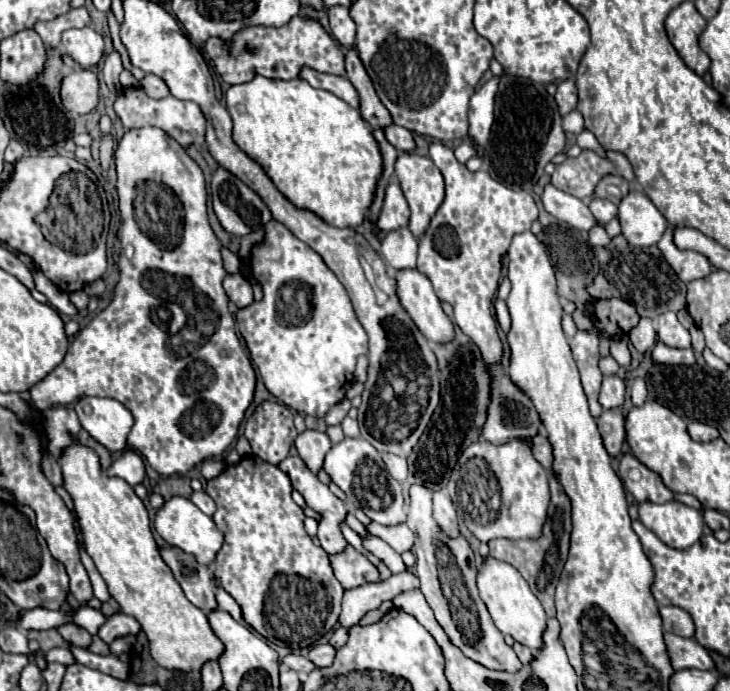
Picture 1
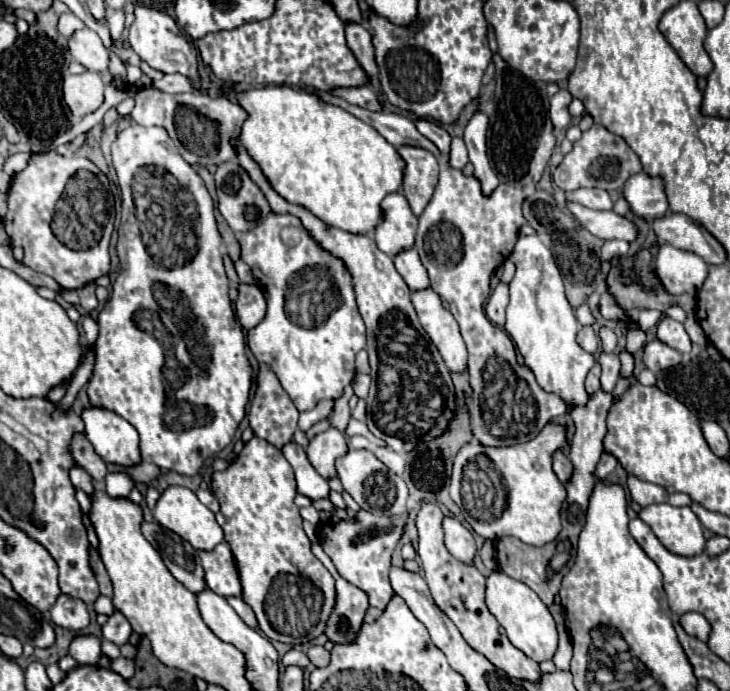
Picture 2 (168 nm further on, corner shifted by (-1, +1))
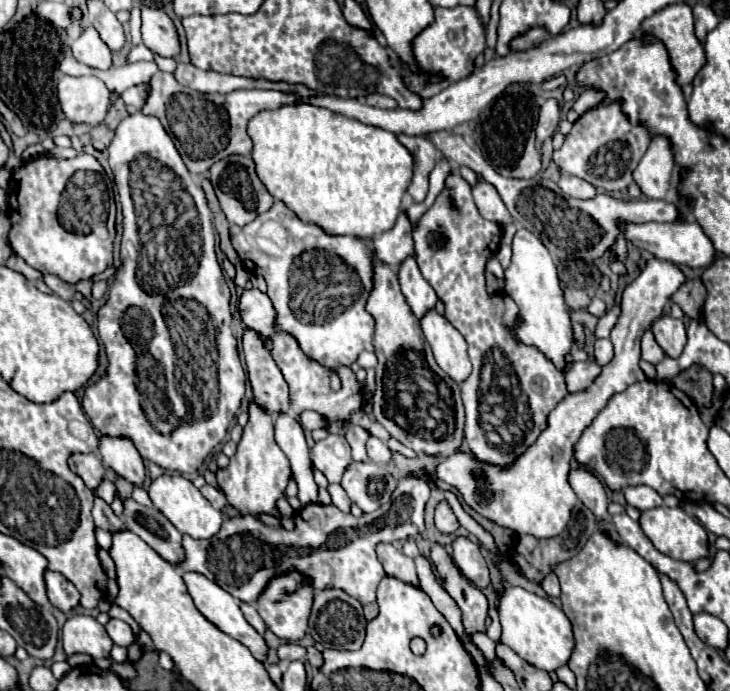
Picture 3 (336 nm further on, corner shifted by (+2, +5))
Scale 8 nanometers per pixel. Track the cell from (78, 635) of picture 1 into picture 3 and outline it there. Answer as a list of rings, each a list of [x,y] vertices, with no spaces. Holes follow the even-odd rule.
[[[46,570],[44,574],[46,578],[46,590],[48,590],[48,598],[50,602],[62,610],[62,612],[70,612],[72,608],[76,608],[80,604],[80,592],[72,586],[72,582],[68,582],[62,574],[50,572]]]

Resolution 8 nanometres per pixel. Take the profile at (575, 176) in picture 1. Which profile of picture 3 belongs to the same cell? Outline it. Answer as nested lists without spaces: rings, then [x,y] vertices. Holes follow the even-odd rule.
[[[600,104],[574,122],[562,148],[554,152],[554,164],[562,174],[578,176],[606,192],[622,192],[630,186],[632,172],[646,154],[648,144],[650,134],[642,126],[632,126],[616,104]]]

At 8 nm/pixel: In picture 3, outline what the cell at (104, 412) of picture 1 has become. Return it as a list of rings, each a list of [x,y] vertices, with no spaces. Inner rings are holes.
[[[102,436],[98,450],[100,450],[102,462],[108,464],[118,476],[126,478],[134,486],[142,486],[146,468],[132,440],[120,438],[120,436]]]

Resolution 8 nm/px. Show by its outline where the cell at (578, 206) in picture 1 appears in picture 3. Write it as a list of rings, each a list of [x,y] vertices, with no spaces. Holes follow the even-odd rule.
[[[618,222],[618,228],[620,228],[620,236],[624,236],[640,250],[652,252],[656,258],[664,258],[676,264],[688,264],[692,268],[706,268],[714,260],[714,246],[698,222],[674,222],[674,224]]]

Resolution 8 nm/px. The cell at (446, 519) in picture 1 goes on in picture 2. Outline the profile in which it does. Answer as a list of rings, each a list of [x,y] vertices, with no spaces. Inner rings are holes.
[[[445,518],[443,520],[443,530],[445,530],[445,546],[447,550],[463,564],[473,564],[473,558],[477,554],[477,544],[473,534],[461,526],[459,520],[455,518]]]

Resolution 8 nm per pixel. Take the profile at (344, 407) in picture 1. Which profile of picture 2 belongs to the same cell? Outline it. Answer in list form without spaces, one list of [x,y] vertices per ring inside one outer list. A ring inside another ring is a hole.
[[[329,428],[323,434],[317,434],[309,446],[307,446],[307,458],[313,464],[313,468],[327,480],[337,476],[335,470],[335,460],[341,458],[343,454],[347,454],[349,444],[343,432]]]

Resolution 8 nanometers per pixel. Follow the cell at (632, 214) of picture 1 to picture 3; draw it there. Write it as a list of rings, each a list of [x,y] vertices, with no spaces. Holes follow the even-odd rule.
[[[654,136],[644,158],[640,160],[638,168],[634,170],[634,182],[642,190],[644,196],[660,200],[672,188],[672,172],[674,172],[674,158],[670,150],[670,142],[662,136]]]

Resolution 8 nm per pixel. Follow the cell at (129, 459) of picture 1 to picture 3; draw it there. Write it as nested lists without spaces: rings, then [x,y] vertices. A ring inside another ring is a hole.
[[[108,478],[102,480],[102,484],[96,488],[96,494],[100,494],[100,498],[104,498],[108,504],[112,504],[114,496],[116,496],[116,486],[114,482],[110,482]]]

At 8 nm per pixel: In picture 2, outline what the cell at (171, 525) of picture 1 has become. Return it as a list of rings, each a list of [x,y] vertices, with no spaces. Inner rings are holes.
[[[167,486],[161,492],[161,496],[159,496],[157,504],[155,504],[153,516],[155,516],[155,520],[161,526],[165,526],[165,528],[173,530],[175,534],[179,534],[195,550],[213,550],[219,542],[223,542],[223,530],[217,524],[215,514],[207,506],[203,506],[199,502],[199,498],[189,488],[185,488],[185,486]]]

